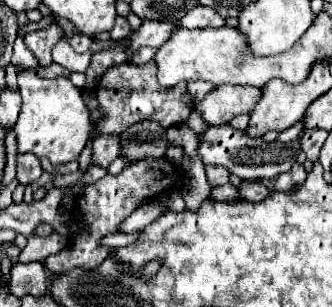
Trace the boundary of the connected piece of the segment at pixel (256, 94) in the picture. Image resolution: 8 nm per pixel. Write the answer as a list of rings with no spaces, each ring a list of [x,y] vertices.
[[[220,85],[210,91],[198,105],[198,113],[208,125],[224,125],[240,113],[250,113],[258,103],[262,89]]]

